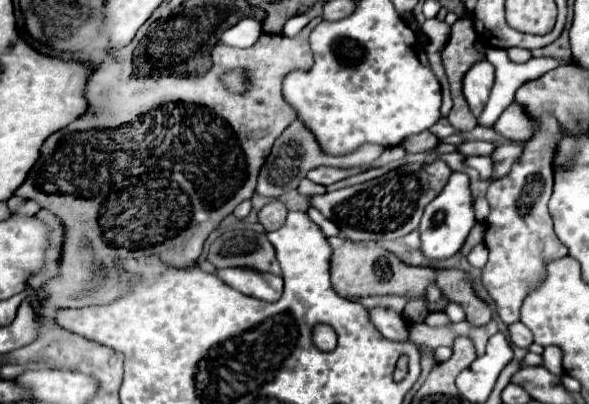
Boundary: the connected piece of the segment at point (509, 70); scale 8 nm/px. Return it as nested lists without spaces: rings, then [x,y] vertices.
[[[486,48],[486,58],[494,64],[496,68],[496,82],[490,94],[488,104],[484,106],[482,114],[478,116],[478,126],[494,126],[498,116],[510,106],[514,100],[514,92],[528,80],[536,80],[538,76],[550,72],[552,68],[558,68],[564,64],[562,60],[554,58],[532,58],[524,64],[512,62],[508,58],[507,52],[502,48]]]

